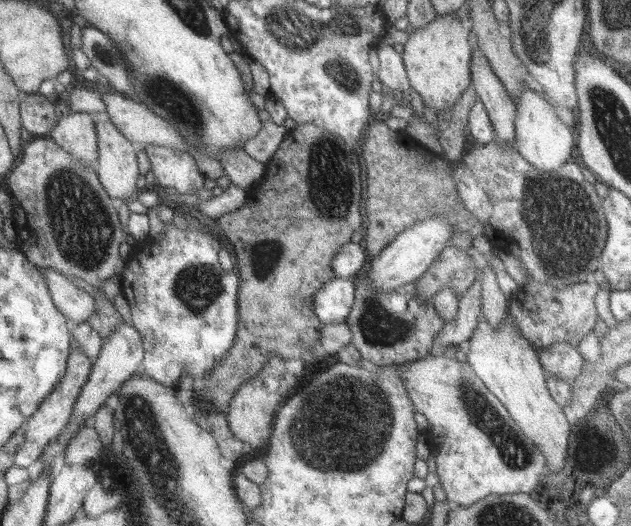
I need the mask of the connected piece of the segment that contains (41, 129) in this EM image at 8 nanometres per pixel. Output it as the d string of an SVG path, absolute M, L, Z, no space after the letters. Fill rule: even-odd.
M23 93L19 114L23 128L34 137L48 137L57 125L59 107L48 97L37 93Z

